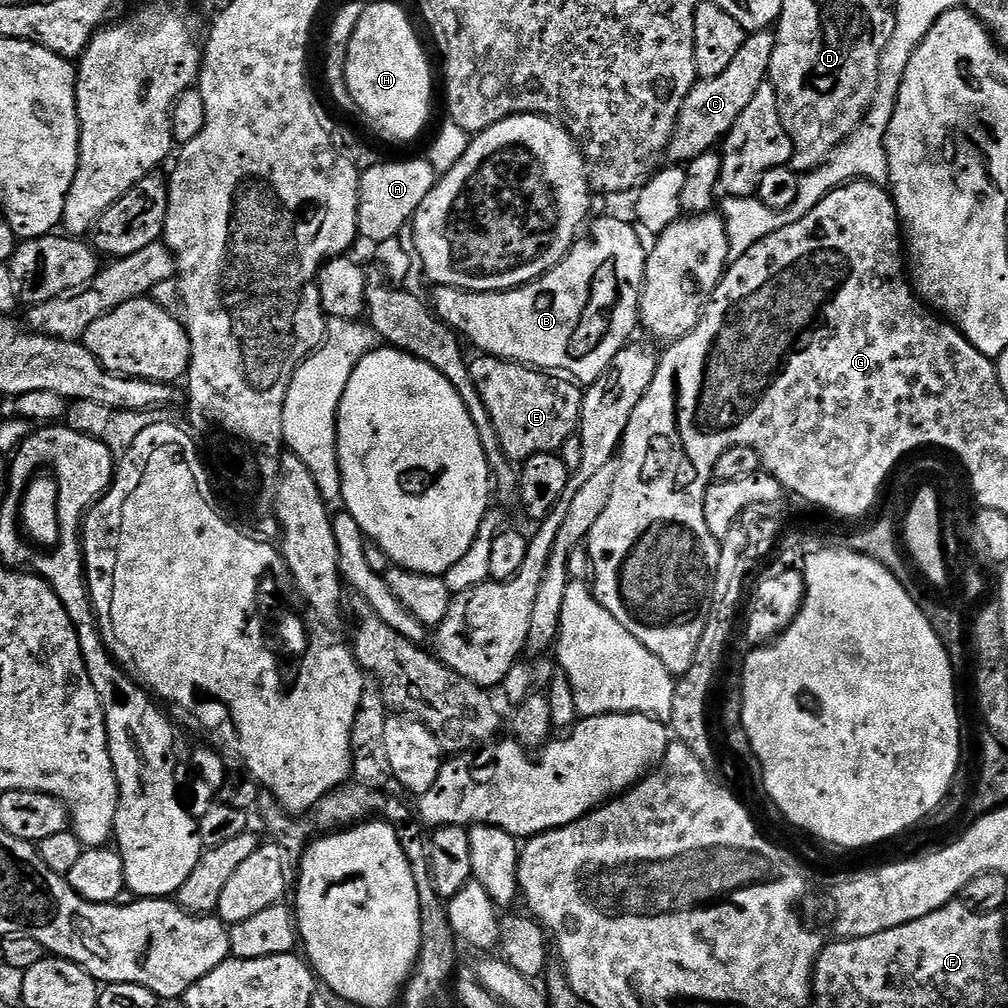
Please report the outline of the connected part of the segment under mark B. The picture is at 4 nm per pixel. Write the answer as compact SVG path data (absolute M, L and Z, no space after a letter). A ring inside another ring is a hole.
M616 216L594 220L592 229L591 224L587 229L588 236L587 232L581 235L560 262L540 279L506 292L467 292L464 288L440 286L430 296L431 307L469 345L480 348L476 350L481 353L541 370L555 370L584 386L594 383L611 368L614 358L633 339L632 331L638 328L640 291L648 261L646 244L640 241L638 228L636 233L634 225Z

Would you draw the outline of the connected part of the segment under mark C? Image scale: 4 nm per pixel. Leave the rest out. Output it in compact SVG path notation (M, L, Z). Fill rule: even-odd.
M771 31L751 33L745 39L742 50L734 54L734 62L726 66L722 74L709 80L697 79L690 90L686 102L676 119L676 133L668 144L667 159L672 162L687 162L713 151L728 135L729 130L738 122L738 114L746 110L750 98L768 80L770 58L774 54L776 37Z

